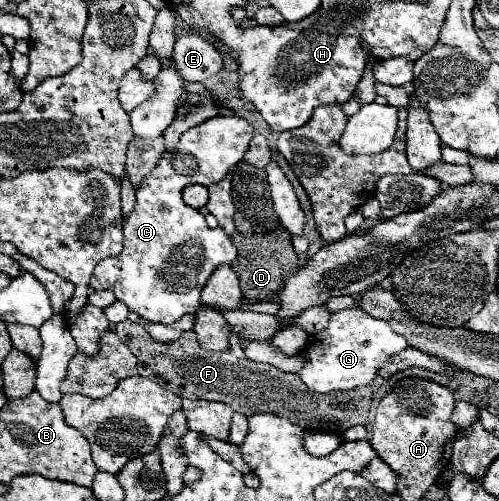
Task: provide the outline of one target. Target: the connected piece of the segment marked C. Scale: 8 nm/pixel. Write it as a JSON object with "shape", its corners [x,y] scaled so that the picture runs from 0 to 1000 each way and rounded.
{"shape":[[[479,228],[431,232],[367,263],[359,287],[315,323],[275,375],[275,403],[246,443],[246,503],[202,519],[178,559],[186,579],[222,579],[234,599],[299,643],[347,647],[371,627],[391,627],[403,579],[439,527],[471,519],[471,491],[443,459],[419,459],[411,435],[379,415],[363,383],[379,367],[423,371],[487,319],[507,275],[507,251]]]}

